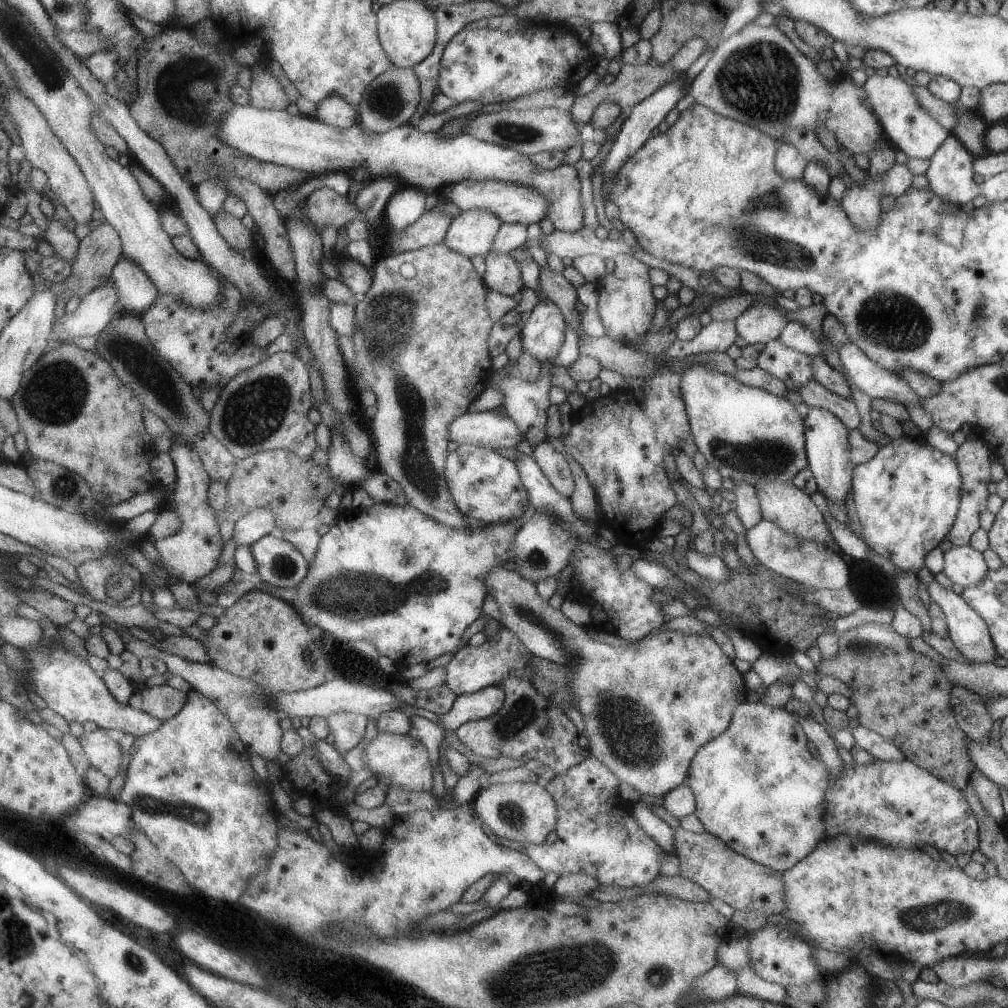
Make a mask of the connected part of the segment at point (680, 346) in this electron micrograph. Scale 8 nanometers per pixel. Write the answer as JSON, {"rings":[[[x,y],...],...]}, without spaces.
{"rings":[[[709,312],[699,316],[702,330],[698,336],[690,341],[678,339],[672,343],[665,354],[673,359],[683,359],[690,355],[699,355],[704,352],[723,353],[734,344],[738,333],[736,319],[717,321],[713,320]]]}

